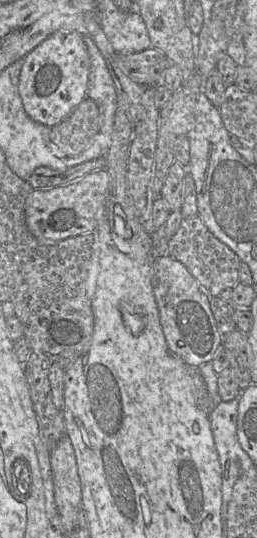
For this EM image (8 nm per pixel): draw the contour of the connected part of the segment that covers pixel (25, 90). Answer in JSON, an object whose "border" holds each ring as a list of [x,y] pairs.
{"border":[[[61,30],[42,41],[24,57],[19,77],[19,94],[28,116],[47,127],[56,126],[66,119],[87,98],[90,66],[83,34]]]}

